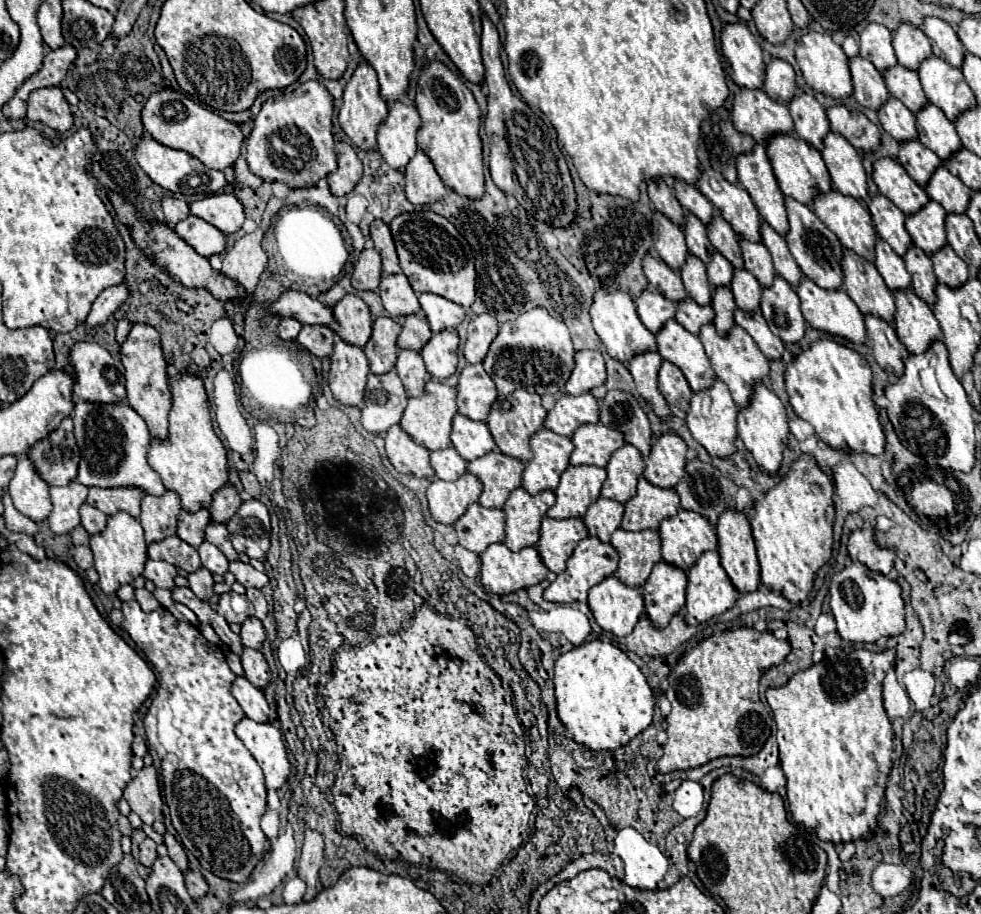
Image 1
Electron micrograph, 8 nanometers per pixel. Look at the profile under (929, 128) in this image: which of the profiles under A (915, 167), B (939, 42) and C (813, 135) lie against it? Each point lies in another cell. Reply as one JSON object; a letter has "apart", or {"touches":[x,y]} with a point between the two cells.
{"A":{"touches":[930,149]},"B":"apart","C":"apart"}

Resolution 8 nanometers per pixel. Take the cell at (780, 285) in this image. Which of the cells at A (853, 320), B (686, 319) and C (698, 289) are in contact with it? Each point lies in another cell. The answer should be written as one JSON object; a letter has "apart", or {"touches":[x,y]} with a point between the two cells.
{"A":{"touches":[800,306]},"B":"apart","C":"apart"}

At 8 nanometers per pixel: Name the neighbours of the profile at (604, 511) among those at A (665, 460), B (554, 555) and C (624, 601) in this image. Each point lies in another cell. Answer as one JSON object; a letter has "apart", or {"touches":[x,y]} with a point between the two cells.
{"A":"apart","B":{"touches":[586,526]},"C":"apart"}

